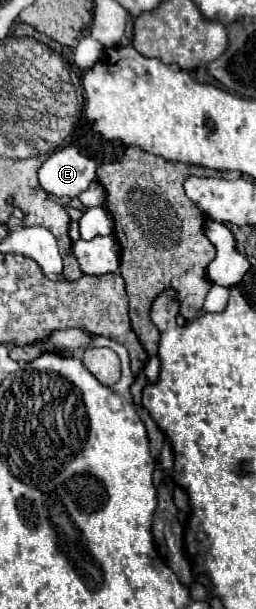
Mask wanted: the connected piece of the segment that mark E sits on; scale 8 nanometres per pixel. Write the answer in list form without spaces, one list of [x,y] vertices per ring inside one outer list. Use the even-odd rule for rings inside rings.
[[[75,146],[53,152],[39,168],[39,184],[53,196],[79,196],[95,180],[95,162]]]

